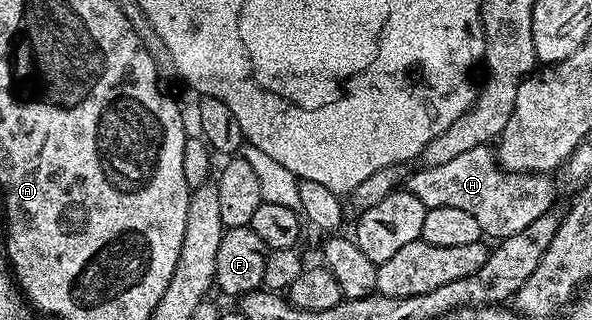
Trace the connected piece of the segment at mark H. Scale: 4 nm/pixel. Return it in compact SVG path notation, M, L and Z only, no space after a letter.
M490 145L469 148L461 156L454 160L448 160L445 164L419 168L416 174L408 173L405 178L405 189L421 204L425 204L427 209L433 208L461 208L469 212L469 216L477 219L477 224L481 224L484 235L489 239L502 240L513 236L515 232L521 232L521 228L529 228L537 216L541 216L546 210L552 209L555 198L555 186L546 174L519 174L517 171L505 170L499 165L496 151Z

